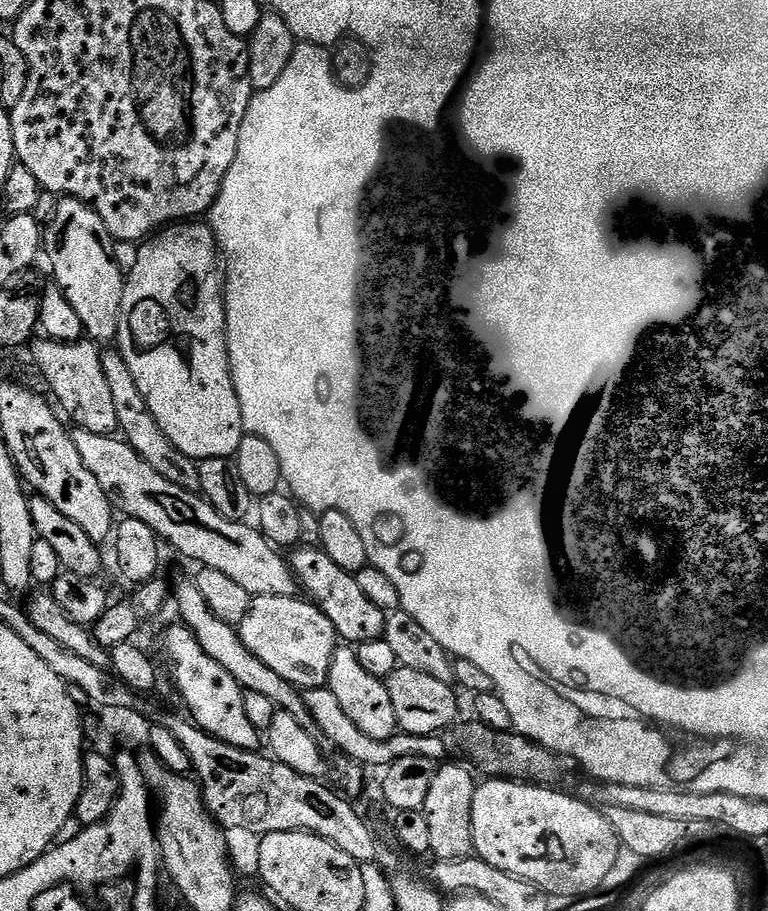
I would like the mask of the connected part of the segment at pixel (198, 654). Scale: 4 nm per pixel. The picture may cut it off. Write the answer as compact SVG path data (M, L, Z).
M183 623L176 625L164 636L164 656L172 667L172 680L178 691L184 695L187 715L192 723L197 724L206 734L218 738L235 748L247 752L255 752L261 747L262 734L250 722L244 705L244 689L230 674L230 670L222 670L202 646L198 646L198 638Z

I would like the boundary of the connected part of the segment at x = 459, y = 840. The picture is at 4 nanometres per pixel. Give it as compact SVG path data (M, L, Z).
M441 763L437 767L434 782L430 782L430 794L426 794L426 802L422 811L426 822L430 825L431 855L436 860L466 860L474 852L472 807L478 780L475 780L477 777L463 763L460 763L461 765L448 763Z

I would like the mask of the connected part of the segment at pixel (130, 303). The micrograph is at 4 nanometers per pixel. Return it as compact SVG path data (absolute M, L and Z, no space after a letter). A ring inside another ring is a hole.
M177 222L157 231L155 235L137 247L137 260L134 262L133 269L126 274L124 281L124 305L120 315L118 337L120 356L126 358L126 366L130 366L130 374L134 374L134 382L138 382L138 390L142 390L142 398L146 398L146 406L150 406L150 414L158 418L158 426L162 426L166 438L170 438L170 442L174 442L174 446L178 446L182 454L186 454L191 460L197 462L223 456L235 457L238 446L246 434L238 394L232 381L232 367L228 365L228 323L226 322L226 309L224 309L226 272L222 267L222 253L211 227L207 223L204 223L205 225L200 223L204 222Z

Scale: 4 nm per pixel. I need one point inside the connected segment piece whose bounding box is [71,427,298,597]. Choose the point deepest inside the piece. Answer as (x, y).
(185, 519)

